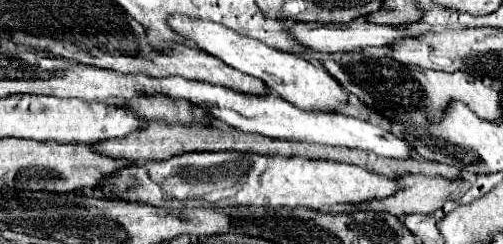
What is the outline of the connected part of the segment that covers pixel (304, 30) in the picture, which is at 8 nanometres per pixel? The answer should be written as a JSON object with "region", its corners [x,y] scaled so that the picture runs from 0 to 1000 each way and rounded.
{"region":[[[702,78],[694,94],[586,94],[579,102],[579,135],[606,184],[630,209],[646,217],[670,217],[670,209],[710,209],[726,193],[777,193],[789,168],[813,160],[813,152],[833,152],[833,135],[821,135],[809,102],[746,102],[734,94],[730,78]]]}

